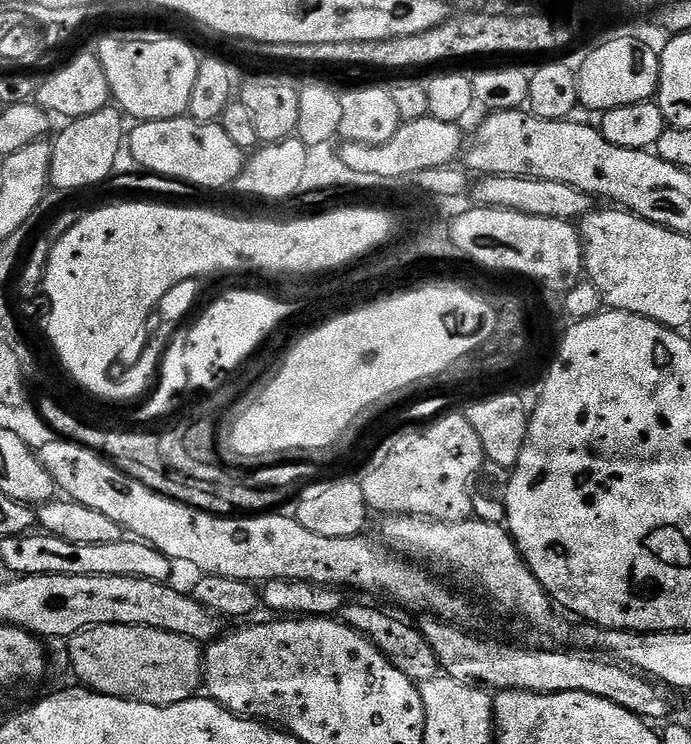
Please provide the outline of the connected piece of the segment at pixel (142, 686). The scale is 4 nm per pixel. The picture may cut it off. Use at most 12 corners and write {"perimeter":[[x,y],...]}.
{"perimeter":[[121,624],[53,639],[81,685],[150,706],[201,691],[197,641]]}

